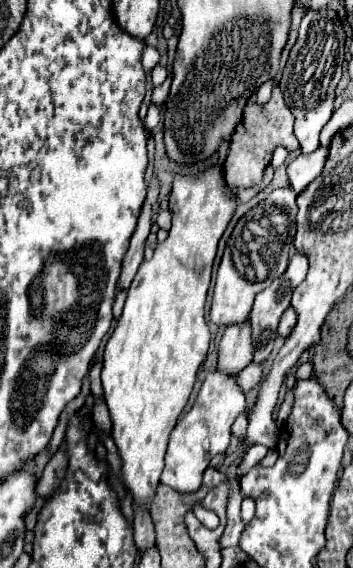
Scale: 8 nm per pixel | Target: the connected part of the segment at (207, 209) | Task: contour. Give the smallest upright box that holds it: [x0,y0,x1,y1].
[102,164,238,506]

